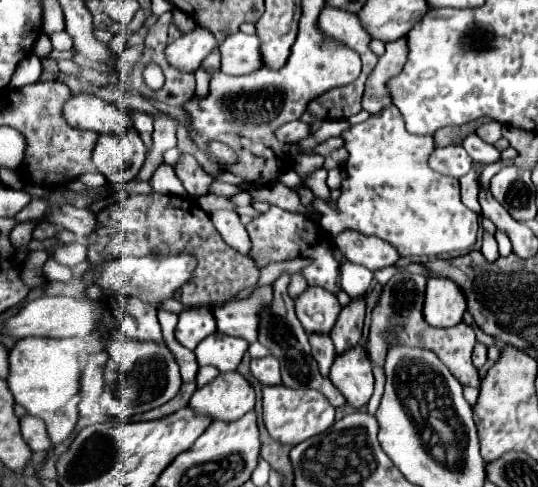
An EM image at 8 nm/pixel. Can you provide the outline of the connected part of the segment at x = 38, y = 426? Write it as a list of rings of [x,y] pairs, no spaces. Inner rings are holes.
[[[26,414],[26,416],[20,418],[20,428],[22,428],[22,438],[26,440],[26,444],[34,452],[50,450],[50,442],[48,442],[48,436],[46,436],[44,420],[40,420],[40,418],[32,416],[32,414]]]

